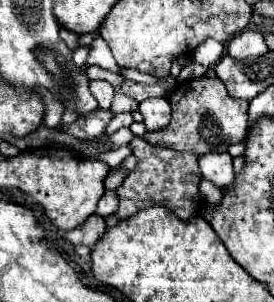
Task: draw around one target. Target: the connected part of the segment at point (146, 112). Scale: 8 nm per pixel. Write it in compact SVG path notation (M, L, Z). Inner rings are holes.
M158 97L158 99L146 99L140 103L140 113L144 117L144 125L148 131L160 131L162 127L166 127L170 123L170 103L166 97Z

